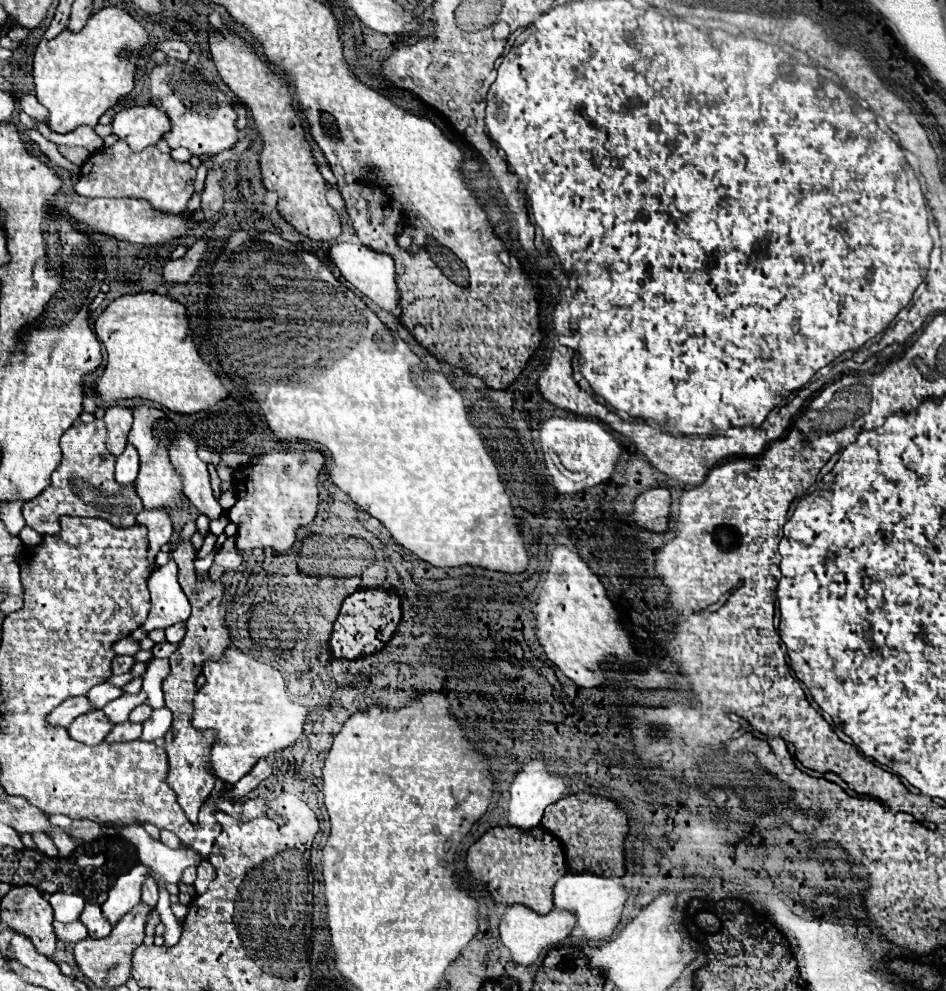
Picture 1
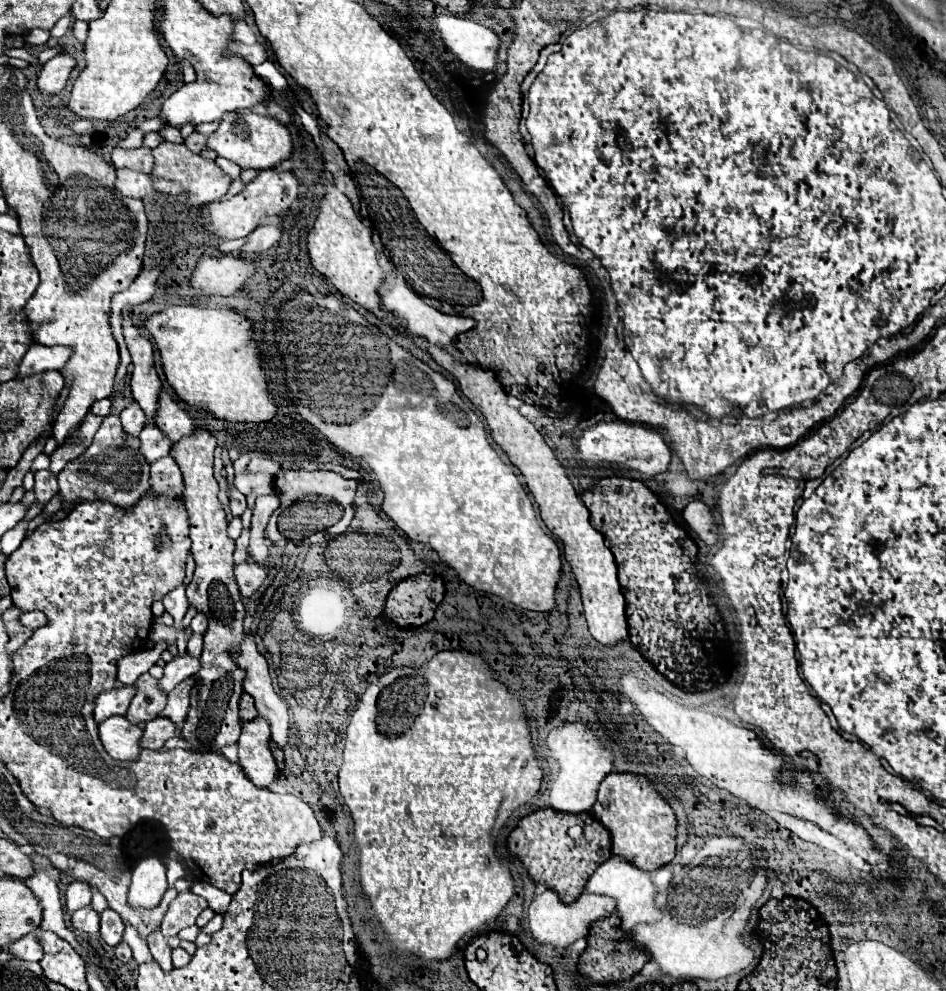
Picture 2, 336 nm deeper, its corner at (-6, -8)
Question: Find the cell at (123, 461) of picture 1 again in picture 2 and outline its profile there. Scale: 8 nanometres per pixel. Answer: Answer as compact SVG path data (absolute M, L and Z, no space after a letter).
M148 424L144 426L144 430L140 432L140 452L142 456L152 464L154 460L158 458L164 458L170 454L170 448L172 448L172 442L154 426L154 424Z

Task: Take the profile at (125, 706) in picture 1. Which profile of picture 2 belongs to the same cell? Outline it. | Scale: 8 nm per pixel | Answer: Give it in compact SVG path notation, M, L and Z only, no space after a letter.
M184 654L184 656L176 656L172 662L168 662L164 666L164 676L158 680L158 688L168 694L174 690L176 684L180 684L182 680L186 680L188 676L196 674L200 668L200 662L198 658L192 658L190 654Z

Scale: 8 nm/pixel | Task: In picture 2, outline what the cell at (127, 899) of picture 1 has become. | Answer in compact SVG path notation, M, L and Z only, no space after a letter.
M148 856L138 862L128 888L128 904L132 908L154 908L168 888L166 866L158 856Z

